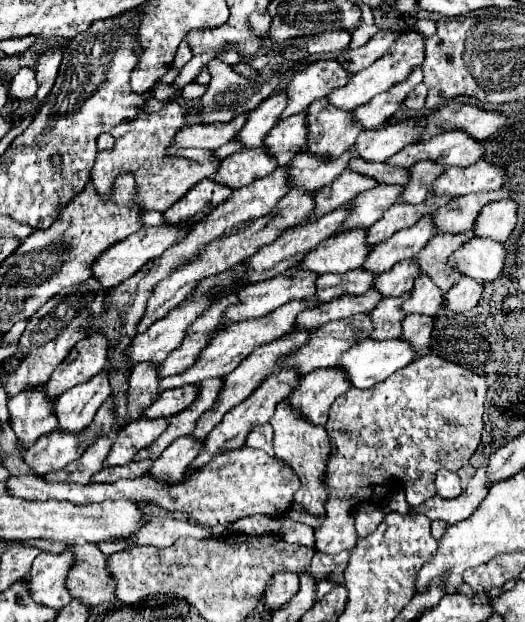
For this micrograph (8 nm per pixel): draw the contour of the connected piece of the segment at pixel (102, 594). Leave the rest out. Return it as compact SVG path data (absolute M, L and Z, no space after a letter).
M32 540L28 544L34 544L46 552L60 552L64 548L72 548L76 552L78 566L74 566L68 576L68 590L72 590L72 596L80 598L80 602L88 606L98 606L116 600L116 580L108 570L108 556L102 554L96 544L60 544L48 540Z

